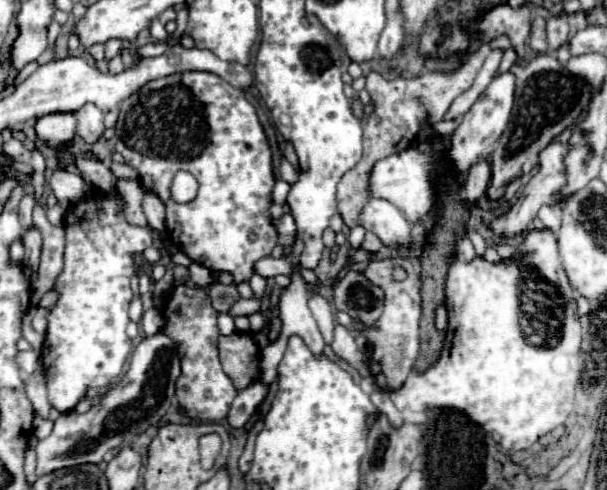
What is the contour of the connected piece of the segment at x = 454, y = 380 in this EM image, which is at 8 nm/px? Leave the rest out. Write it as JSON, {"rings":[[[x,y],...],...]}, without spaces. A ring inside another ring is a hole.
{"rings":[[[532,229],[524,233],[524,241],[520,243],[518,251],[514,253],[514,259],[502,259],[498,263],[490,263],[482,257],[474,257],[472,261],[460,261],[458,251],[454,251],[454,259],[450,259],[450,271],[446,277],[446,309],[448,309],[448,329],[446,329],[446,341],[444,341],[444,349],[442,355],[438,357],[438,361],[434,363],[434,367],[430,367],[430,371],[418,373],[412,371],[410,377],[406,379],[406,383],[390,393],[392,403],[396,405],[396,409],[410,409],[410,411],[434,411],[434,409],[456,409],[466,413],[474,423],[478,423],[486,433],[492,435],[492,439],[502,445],[508,451],[520,451],[520,449],[528,449],[532,447],[540,437],[544,437],[546,433],[550,433],[552,429],[556,429],[558,425],[562,425],[566,421],[566,417],[570,415],[570,411],[574,409],[574,395],[576,395],[576,385],[582,377],[582,369],[584,369],[584,357],[582,357],[582,327],[580,327],[580,319],[576,315],[576,299],[574,299],[574,291],[570,289],[570,283],[566,279],[566,273],[562,269],[560,263],[560,255],[558,255],[558,243],[556,243],[556,235],[552,229]]]}

